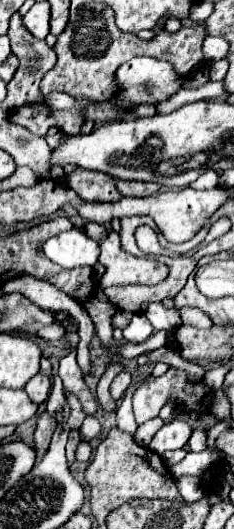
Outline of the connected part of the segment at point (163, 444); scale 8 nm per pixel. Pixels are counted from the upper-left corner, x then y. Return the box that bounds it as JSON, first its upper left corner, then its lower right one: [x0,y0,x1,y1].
[149,420,191,454]

